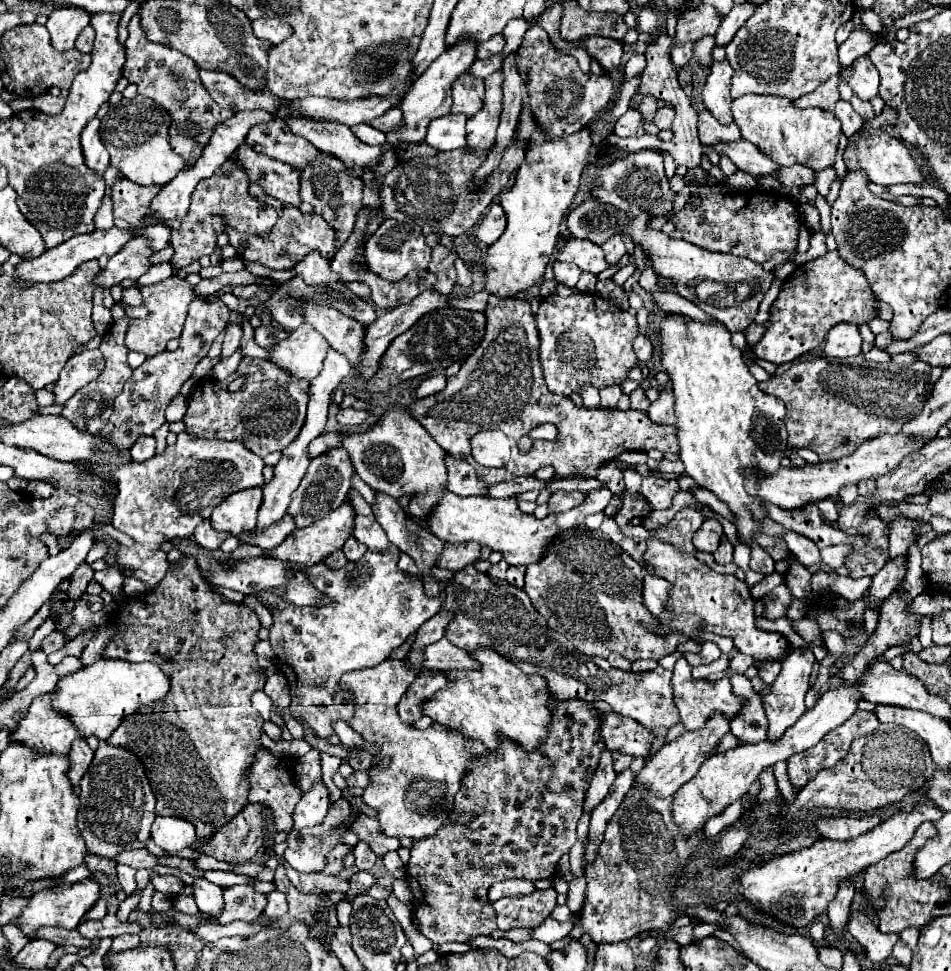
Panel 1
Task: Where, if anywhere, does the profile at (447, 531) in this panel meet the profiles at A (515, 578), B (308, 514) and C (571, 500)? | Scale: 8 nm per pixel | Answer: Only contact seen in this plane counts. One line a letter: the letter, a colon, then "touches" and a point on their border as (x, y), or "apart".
A: touches (517, 565)
B: apart
C: touches (564, 511)

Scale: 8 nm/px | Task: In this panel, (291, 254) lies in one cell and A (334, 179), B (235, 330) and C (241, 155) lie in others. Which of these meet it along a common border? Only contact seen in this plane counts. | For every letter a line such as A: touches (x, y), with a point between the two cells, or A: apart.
A: touches (329, 225)
B: apart
C: touches (273, 196)

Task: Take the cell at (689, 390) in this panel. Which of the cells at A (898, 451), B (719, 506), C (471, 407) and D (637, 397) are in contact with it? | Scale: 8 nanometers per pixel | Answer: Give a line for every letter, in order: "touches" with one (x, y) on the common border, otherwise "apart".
A: touches (748, 492)
B: touches (719, 499)
C: touches (676, 439)
D: apart

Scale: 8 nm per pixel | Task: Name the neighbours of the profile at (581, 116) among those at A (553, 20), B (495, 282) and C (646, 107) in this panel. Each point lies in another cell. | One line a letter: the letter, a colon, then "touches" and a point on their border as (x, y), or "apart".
A: touches (546, 32)
B: touches (545, 129)
C: apart

